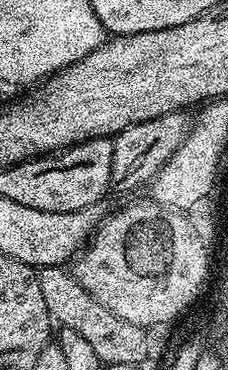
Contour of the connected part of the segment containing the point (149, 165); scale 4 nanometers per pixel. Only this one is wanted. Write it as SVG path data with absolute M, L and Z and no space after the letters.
M184 112L158 116L154 120L146 120L142 124L134 124L122 133L115 135L112 147L114 160L112 161L111 189L121 190L128 194L131 190L140 190L151 183L152 178L163 168L166 160L178 152L181 144L188 139L192 130L193 119Z

